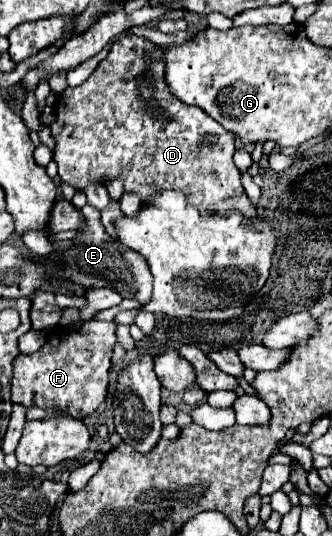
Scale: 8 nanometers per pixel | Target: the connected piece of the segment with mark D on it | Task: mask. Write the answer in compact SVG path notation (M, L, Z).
M121 36L113 44L109 56L81 86L67 88L59 96L55 106L55 122L51 124L51 134L57 144L53 160L59 166L59 178L77 190L89 182L101 184L101 180L119 178L125 184L125 192L135 192L141 200L147 200L147 196L153 196L159 188L173 188L181 190L187 196L187 202L199 208L199 212L215 212L221 216L239 212L245 218L253 218L257 210L241 186L239 168L233 164L233 132L211 120L211 116L207 116L201 108L175 100L163 80L163 64L147 62L143 58L147 48L157 46L139 36Z

